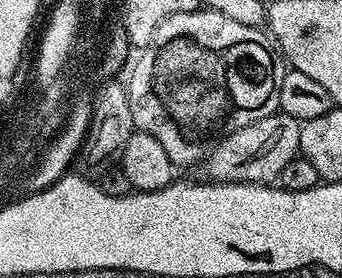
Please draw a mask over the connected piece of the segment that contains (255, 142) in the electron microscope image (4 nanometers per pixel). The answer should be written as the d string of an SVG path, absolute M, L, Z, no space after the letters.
M268 115L263 121L243 125L235 133L221 140L204 160L203 168L210 180L219 183L268 183L280 180L283 165L298 158L301 146L301 123L290 115Z

